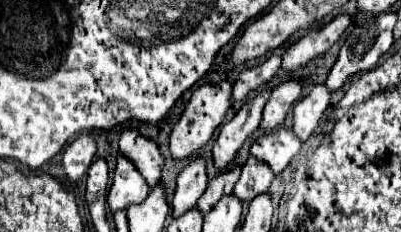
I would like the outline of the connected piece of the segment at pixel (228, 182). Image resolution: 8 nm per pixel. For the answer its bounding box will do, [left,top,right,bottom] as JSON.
[198,166,240,214]

